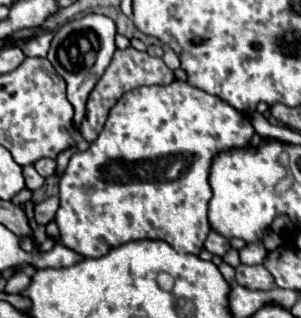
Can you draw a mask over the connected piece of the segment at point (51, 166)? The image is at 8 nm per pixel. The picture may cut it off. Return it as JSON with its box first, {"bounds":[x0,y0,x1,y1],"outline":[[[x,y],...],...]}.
{"bounds":[34,158,56,178],"outline":[[[48,158],[38,160],[38,162],[34,164],[34,168],[38,170],[38,174],[40,174],[42,178],[50,178],[50,176],[56,174],[56,162],[54,162],[54,160],[48,160]]]}

